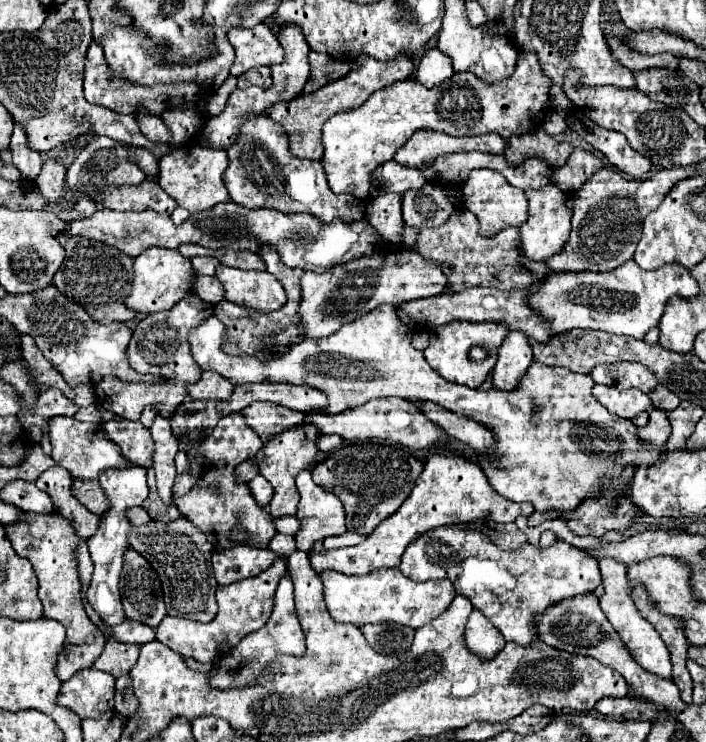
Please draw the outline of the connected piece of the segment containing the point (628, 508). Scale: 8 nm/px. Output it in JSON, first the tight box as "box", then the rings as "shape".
{"box":[528,466,638,536],"shape":[[[628,466],[618,480],[612,480],[604,486],[604,494],[600,498],[590,498],[572,512],[534,512],[528,518],[528,526],[540,526],[546,518],[566,518],[568,528],[578,536],[604,536],[604,532],[608,532],[608,530],[624,532],[626,528],[632,526],[636,510],[638,510],[628,498],[624,498],[624,488],[630,484],[632,476],[634,476],[634,468]]]}

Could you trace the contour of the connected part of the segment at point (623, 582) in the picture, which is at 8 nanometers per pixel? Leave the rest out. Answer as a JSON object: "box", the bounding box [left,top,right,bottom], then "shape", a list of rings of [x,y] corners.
{"box":[600,560,672,680],"shape":[[[600,560],[600,572],[602,572],[602,586],[604,586],[604,594],[600,596],[600,606],[608,618],[608,622],[614,626],[614,630],[620,634],[622,642],[626,644],[626,648],[630,650],[632,658],[648,672],[660,676],[660,678],[670,678],[672,680],[672,664],[670,664],[670,652],[666,648],[666,644],[662,642],[662,638],[658,636],[656,628],[652,628],[652,624],[648,620],[644,620],[638,612],[636,606],[628,594],[628,578],[626,578],[626,568],[624,564],[616,562],[616,560]]]}

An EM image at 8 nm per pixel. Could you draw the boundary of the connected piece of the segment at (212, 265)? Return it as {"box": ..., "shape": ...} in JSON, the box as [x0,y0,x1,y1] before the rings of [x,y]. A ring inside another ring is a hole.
{"box":[192,258,220,274],"shape":[[[192,258],[192,266],[194,266],[196,274],[214,274],[218,264],[220,262],[214,258]]]}

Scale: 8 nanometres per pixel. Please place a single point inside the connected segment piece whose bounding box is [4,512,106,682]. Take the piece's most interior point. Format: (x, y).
(47, 540)

